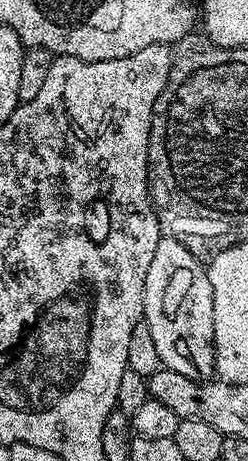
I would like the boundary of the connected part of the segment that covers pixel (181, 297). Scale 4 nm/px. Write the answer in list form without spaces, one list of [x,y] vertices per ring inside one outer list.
[[[172,236],[162,237],[159,248],[155,248],[155,257],[151,260],[151,268],[147,268],[147,284],[143,304],[145,312],[143,321],[151,328],[151,336],[155,339],[155,348],[159,351],[159,360],[164,369],[179,372],[179,376],[197,378],[214,373],[213,364],[213,293],[209,283],[209,275],[204,265],[197,263],[197,258],[188,250],[182,239]]]

